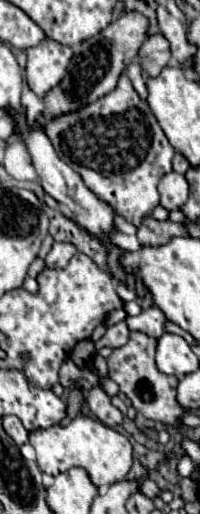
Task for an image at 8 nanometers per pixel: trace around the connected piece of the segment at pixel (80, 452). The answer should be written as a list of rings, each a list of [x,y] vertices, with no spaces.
[[[78,414],[68,426],[50,426],[50,428],[40,428],[30,434],[30,442],[36,448],[38,456],[38,466],[42,472],[56,476],[60,472],[70,470],[72,466],[80,466],[90,474],[90,480],[96,486],[102,484],[114,484],[126,478],[130,466],[132,466],[132,444],[130,440],[104,426],[100,420],[88,418],[84,414]]]

